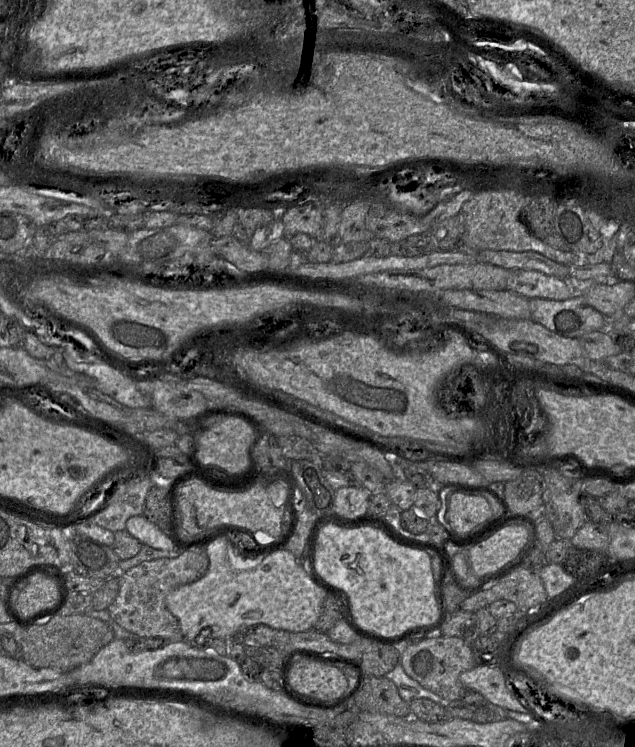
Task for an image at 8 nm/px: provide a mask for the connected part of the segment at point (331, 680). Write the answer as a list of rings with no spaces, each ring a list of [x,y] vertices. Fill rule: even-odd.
[[[302,657],[293,661],[288,679],[295,691],[321,703],[333,702],[347,690],[340,670]]]

